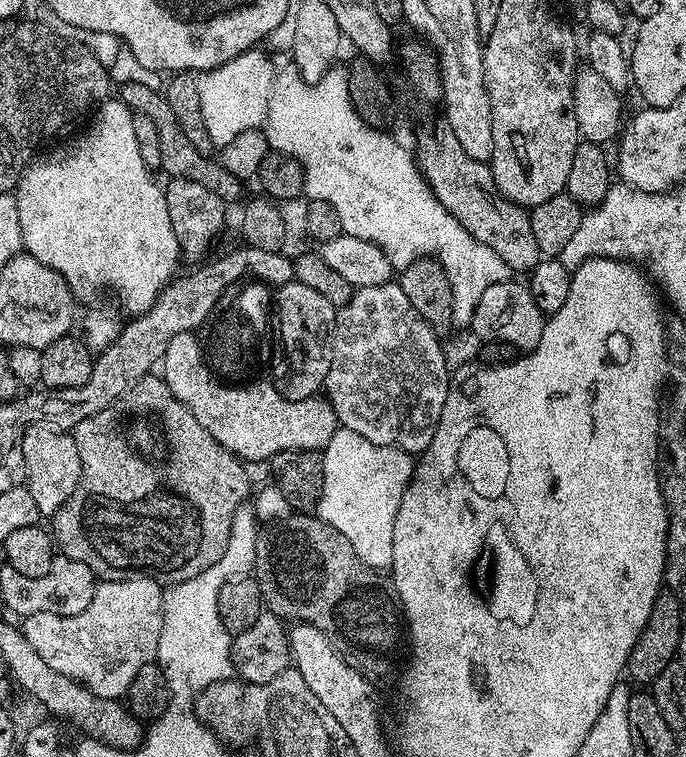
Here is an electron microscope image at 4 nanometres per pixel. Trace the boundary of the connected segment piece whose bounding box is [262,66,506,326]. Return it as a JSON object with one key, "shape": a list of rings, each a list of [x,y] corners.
{"shape":[[[334,66],[328,71],[324,77],[318,82],[307,84],[301,78],[299,72],[289,70],[289,72],[281,71],[276,77],[276,81],[272,84],[272,93],[268,99],[268,113],[262,125],[264,137],[268,140],[268,147],[271,151],[281,152],[287,156],[293,156],[302,167],[304,167],[304,196],[308,200],[321,200],[322,202],[330,202],[330,206],[334,206],[334,210],[338,213],[338,222],[342,222],[344,227],[343,235],[353,236],[354,238],[362,238],[363,240],[373,240],[383,252],[388,255],[393,269],[403,270],[408,265],[421,258],[434,258],[446,270],[446,278],[450,278],[450,290],[454,294],[454,318],[453,325],[464,326],[471,325],[472,315],[476,309],[476,297],[482,294],[482,290],[486,290],[486,286],[496,284],[505,275],[506,269],[502,258],[498,258],[498,254],[494,254],[486,246],[482,246],[482,242],[478,242],[478,238],[474,238],[466,230],[466,226],[462,226],[462,222],[458,222],[458,218],[454,218],[454,214],[450,214],[446,210],[446,206],[442,206],[442,202],[438,202],[438,198],[434,198],[434,194],[428,188],[423,176],[420,175],[420,169],[416,166],[415,155],[411,151],[408,152],[395,140],[394,137],[388,136],[387,131],[371,128],[366,126],[366,122],[362,122],[362,118],[354,110],[352,99],[350,98],[350,90],[348,89],[348,73],[343,67]]]}

